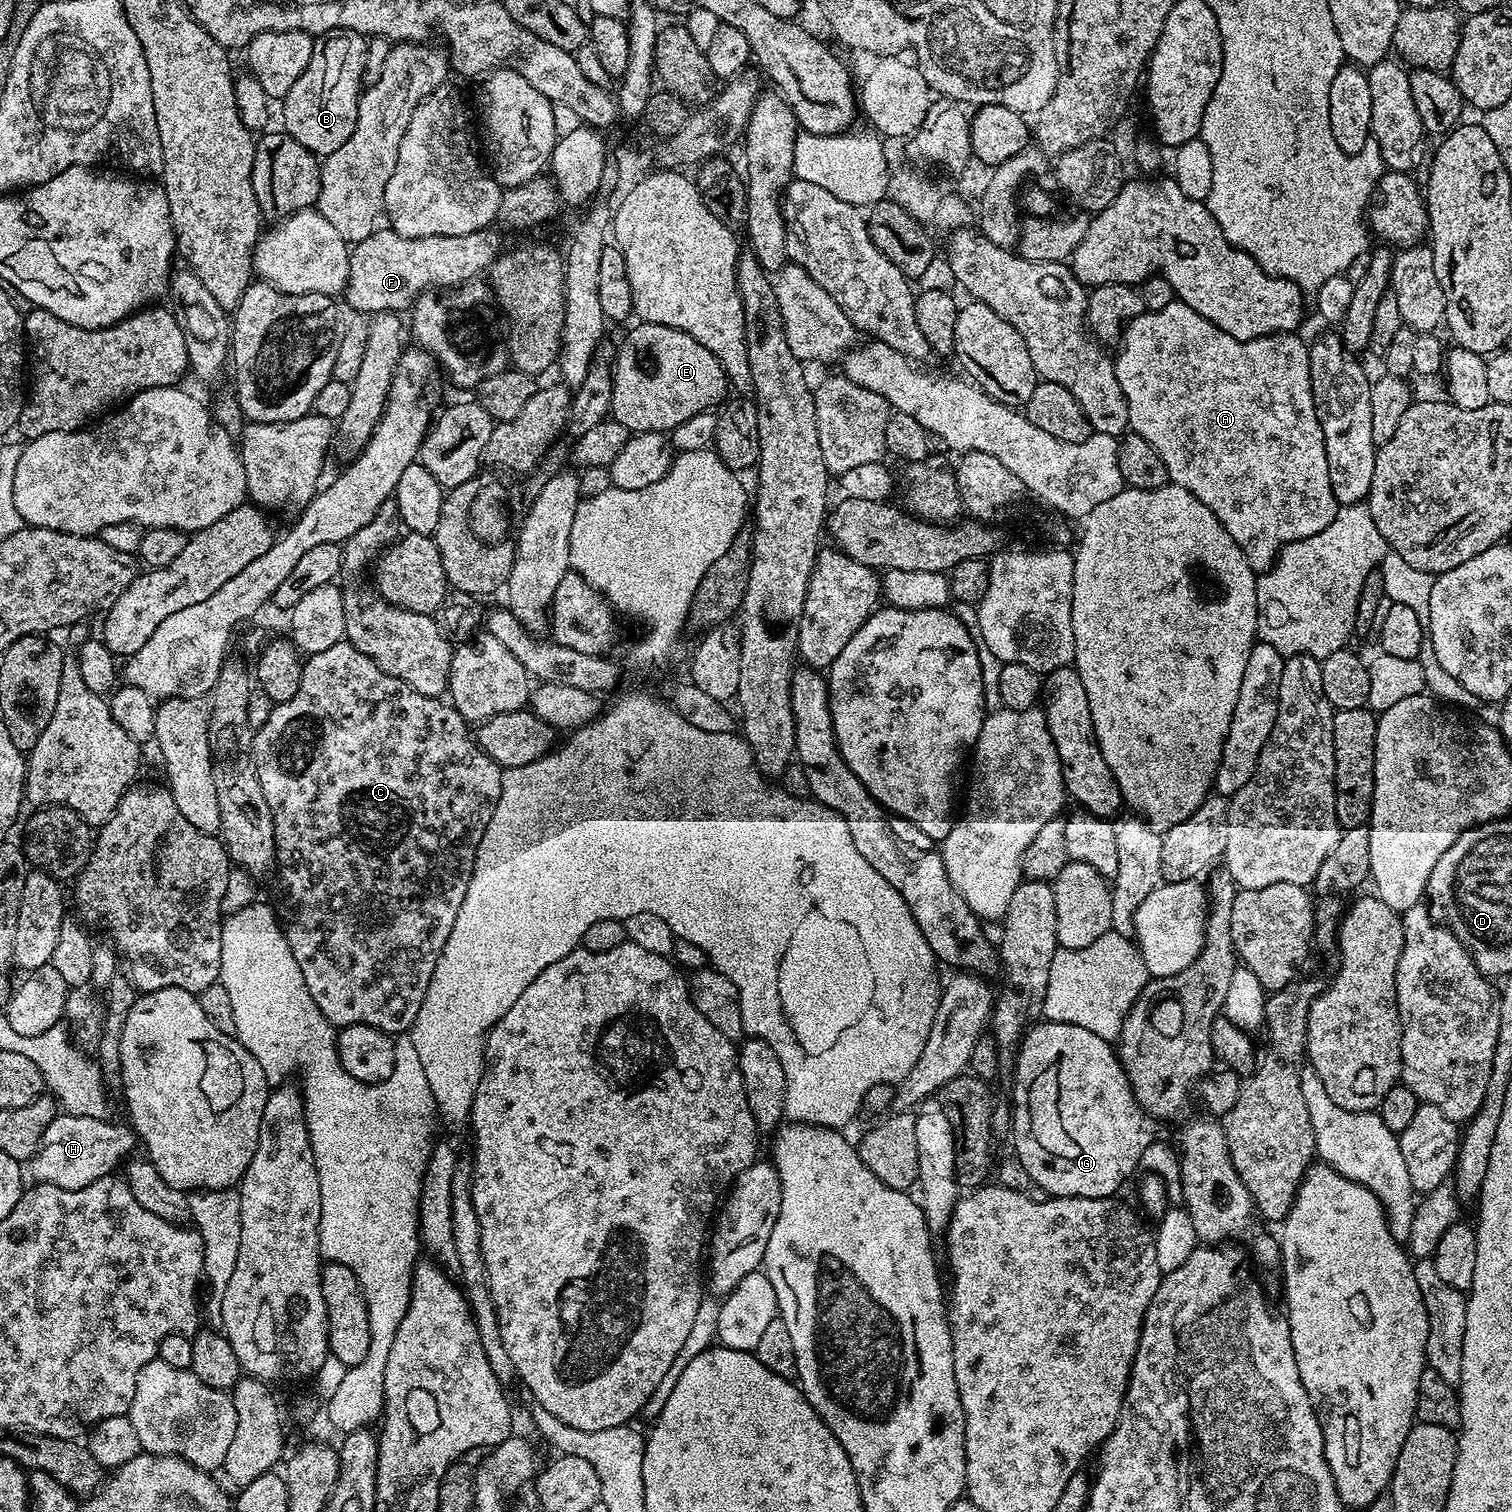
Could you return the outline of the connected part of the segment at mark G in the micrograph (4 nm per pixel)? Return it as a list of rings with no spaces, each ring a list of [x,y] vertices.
[[[1053,1020],[1047,1022],[1036,1022],[1024,1033],[1018,1055],[1014,1060],[1014,1073],[1016,1072],[1016,1085],[1012,1088],[1012,1126],[1010,1137],[1016,1143],[1014,1155],[1020,1159],[1022,1166],[1030,1173],[1033,1185],[1041,1188],[1041,1193],[1049,1197],[1077,1196],[1078,1198],[1102,1198],[1107,1200],[1117,1195],[1116,1191],[1127,1182],[1132,1176],[1132,1171],[1140,1168],[1140,1160],[1144,1157],[1146,1146],[1150,1146],[1153,1140],[1157,1139],[1158,1132],[1154,1125],[1153,1117],[1144,1111],[1144,1107],[1134,1098],[1134,1090],[1126,1078],[1126,1070],[1120,1065],[1120,1057],[1117,1049],[1109,1041],[1098,1038],[1090,1029],[1073,1024],[1059,1024]]]

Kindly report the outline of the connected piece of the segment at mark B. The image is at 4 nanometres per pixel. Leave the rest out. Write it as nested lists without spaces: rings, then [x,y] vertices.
[[[332,28],[316,40],[306,70],[298,74],[298,82],[282,98],[284,104],[283,131],[302,142],[317,158],[334,154],[346,138],[354,134],[358,122],[358,106],[362,95],[362,70],[366,66],[367,39],[354,30]]]

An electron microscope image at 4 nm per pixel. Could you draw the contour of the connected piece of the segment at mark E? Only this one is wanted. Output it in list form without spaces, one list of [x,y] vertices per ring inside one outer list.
[[[643,322],[635,326],[637,328],[625,334],[620,348],[618,344],[615,349],[612,365],[610,416],[622,422],[629,433],[671,433],[672,429],[682,426],[682,422],[694,418],[694,414],[715,409],[729,395],[730,385],[724,367],[702,342],[670,326]]]

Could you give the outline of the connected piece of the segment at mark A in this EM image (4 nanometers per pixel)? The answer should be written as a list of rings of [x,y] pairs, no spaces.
[[[1181,300],[1170,302],[1163,310],[1150,312],[1145,310],[1138,318],[1125,324],[1122,339],[1119,341],[1120,353],[1114,356],[1118,383],[1126,396],[1129,407],[1129,424],[1131,431],[1137,432],[1154,450],[1158,450],[1158,458],[1166,462],[1166,470],[1171,483],[1182,486],[1182,490],[1190,490],[1202,506],[1206,506],[1226,526],[1226,534],[1238,542],[1242,554],[1246,554],[1246,562],[1250,562],[1257,574],[1263,574],[1277,561],[1277,556],[1288,543],[1298,539],[1309,538],[1318,534],[1333,522],[1337,511],[1334,490],[1330,486],[1330,466],[1326,462],[1326,446],[1322,426],[1318,422],[1318,414],[1314,410],[1314,394],[1310,386],[1310,358],[1308,344],[1296,332],[1276,332],[1273,336],[1263,336],[1253,340],[1239,340],[1226,330],[1218,330],[1214,322],[1202,318],[1198,310],[1190,310]]]

